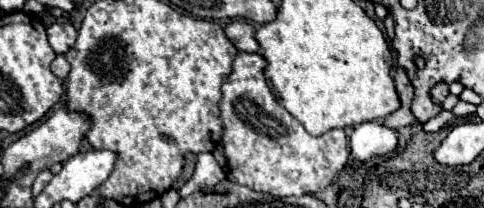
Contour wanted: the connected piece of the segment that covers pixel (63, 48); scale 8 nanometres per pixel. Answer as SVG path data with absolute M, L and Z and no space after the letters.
M51 24L47 28L47 36L49 36L49 44L57 54L65 54L73 48L75 38L77 38L77 30L73 28L73 24Z

